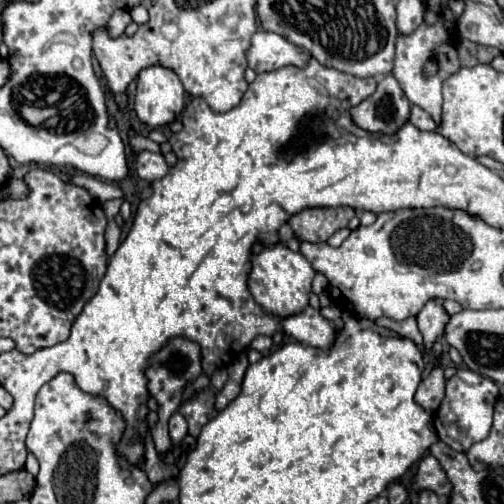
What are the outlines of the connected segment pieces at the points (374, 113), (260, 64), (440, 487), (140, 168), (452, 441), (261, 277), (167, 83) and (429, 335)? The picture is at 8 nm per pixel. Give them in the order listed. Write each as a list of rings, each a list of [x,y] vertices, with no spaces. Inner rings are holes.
[[[387,74],[377,84],[375,94],[351,108],[351,116],[355,124],[367,132],[395,134],[409,120],[409,110],[411,104],[407,96],[403,96],[399,82],[393,74]]]
[[[257,30],[251,38],[251,46],[247,50],[249,68],[259,72],[271,72],[283,66],[305,66],[309,60],[309,52],[299,50],[295,44],[285,40],[275,32]]]
[[[429,454],[429,456],[423,456],[419,460],[419,466],[417,466],[417,474],[413,478],[413,484],[411,484],[413,490],[417,492],[423,492],[423,490],[429,490],[433,494],[451,494],[451,484],[445,476],[445,472],[441,470],[439,462]]]
[[[145,150],[137,156],[135,170],[137,170],[139,178],[143,178],[147,182],[153,182],[153,180],[161,180],[167,174],[169,166],[167,166],[163,154],[155,154],[155,152]]]
[[[459,368],[447,380],[445,398],[441,400],[439,410],[435,412],[435,426],[437,426],[439,440],[445,442],[447,446],[455,448],[457,452],[467,452],[473,446],[473,442],[485,440],[491,432],[493,408],[495,408],[495,402],[499,400],[499,396],[501,396],[501,390],[493,380],[479,376],[477,372],[473,372],[469,368]]]
[[[281,242],[275,244],[273,248],[255,246],[251,262],[253,262],[253,270],[249,274],[249,290],[251,290],[253,298],[269,314],[273,314],[277,318],[289,318],[289,316],[299,314],[309,304],[311,282],[313,282],[315,270],[299,252],[291,252]]]
[[[147,66],[137,76],[135,112],[151,128],[171,124],[185,106],[185,90],[175,70]]]
[[[429,300],[423,306],[423,310],[417,314],[417,324],[423,334],[425,352],[429,352],[431,346],[443,336],[447,320],[449,320],[449,314],[443,310],[443,306],[437,300]]]

